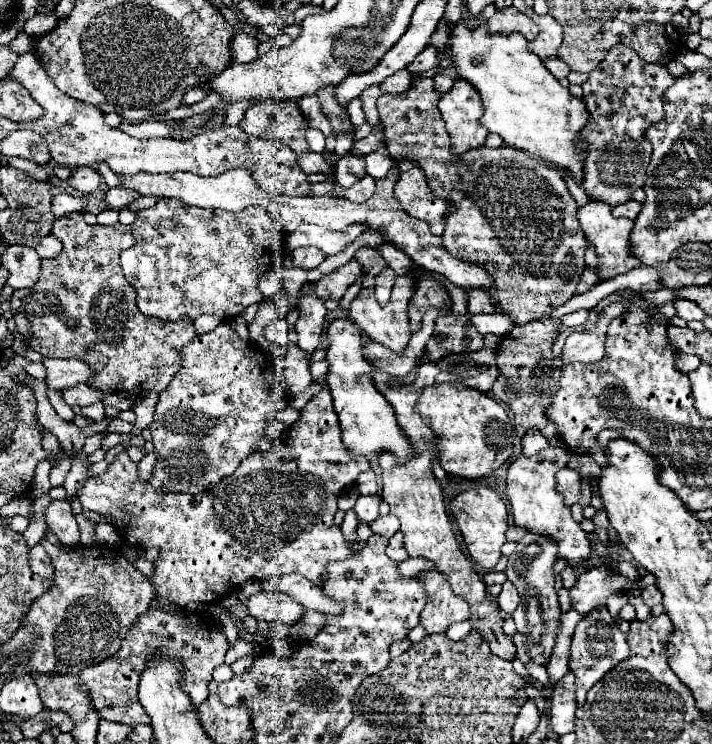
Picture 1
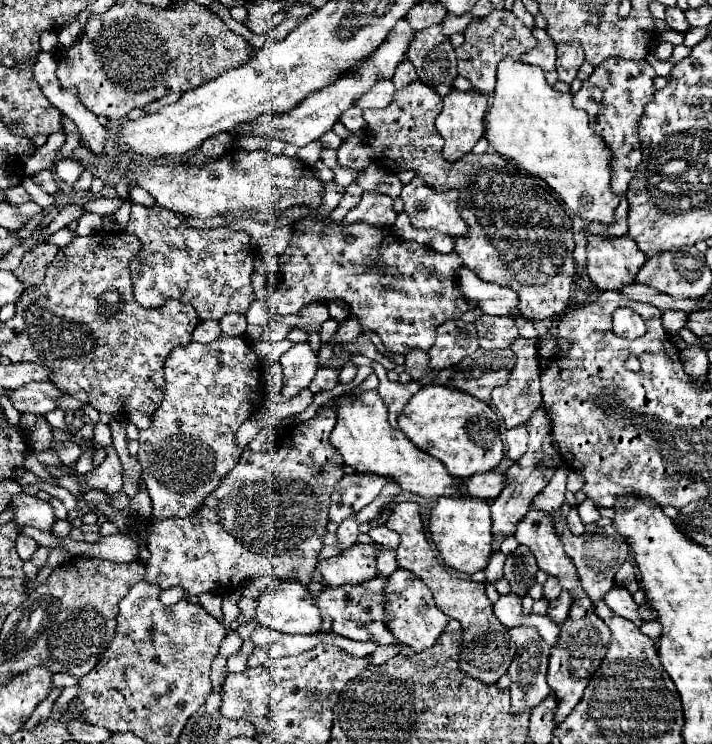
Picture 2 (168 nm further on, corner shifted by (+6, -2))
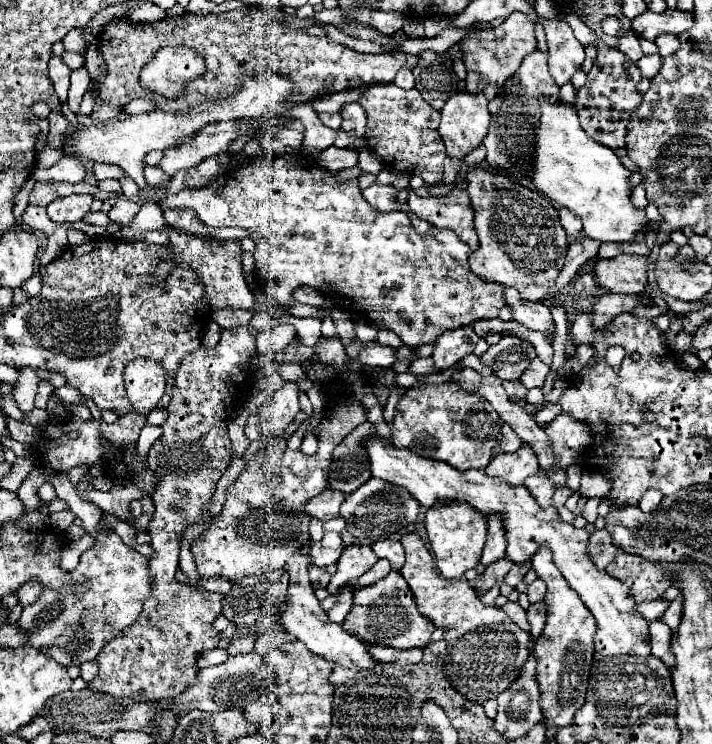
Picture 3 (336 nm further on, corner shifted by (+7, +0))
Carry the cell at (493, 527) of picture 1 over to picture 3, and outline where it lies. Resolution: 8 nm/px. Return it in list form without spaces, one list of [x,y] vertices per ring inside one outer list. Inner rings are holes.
[[[435,504],[425,514],[425,530],[435,554],[435,562],[439,572],[445,578],[461,578],[467,570],[479,564],[485,534],[487,534],[487,520],[481,512],[471,508],[469,504]]]

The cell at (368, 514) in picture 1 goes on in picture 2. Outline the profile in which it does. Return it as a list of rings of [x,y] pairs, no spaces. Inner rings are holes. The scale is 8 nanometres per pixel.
[[[356,514],[348,516],[340,526],[338,526],[338,546],[340,548],[350,548],[358,536],[360,536],[360,522],[356,520]]]

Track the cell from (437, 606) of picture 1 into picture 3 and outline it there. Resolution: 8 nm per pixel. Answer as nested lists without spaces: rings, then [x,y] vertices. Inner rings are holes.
[[[389,572],[383,580],[355,590],[353,606],[343,620],[343,628],[361,642],[369,640],[369,644],[381,644],[399,650],[425,648],[435,630],[433,622],[417,612],[413,594],[409,592],[409,586],[399,572]]]

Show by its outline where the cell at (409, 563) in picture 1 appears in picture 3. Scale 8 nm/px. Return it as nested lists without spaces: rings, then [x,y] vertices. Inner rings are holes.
[[[365,644],[369,654],[379,660],[379,662],[389,662],[389,664],[417,664],[423,658],[423,648],[411,648],[411,650],[395,650],[395,648],[383,648],[375,644]]]

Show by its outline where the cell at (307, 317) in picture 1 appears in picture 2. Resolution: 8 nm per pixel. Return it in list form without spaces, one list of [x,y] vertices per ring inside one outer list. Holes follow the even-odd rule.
[[[296,342],[288,352],[282,354],[282,368],[284,368],[282,394],[290,398],[296,396],[302,388],[308,388],[318,370],[318,360],[316,354],[310,350],[308,342]]]

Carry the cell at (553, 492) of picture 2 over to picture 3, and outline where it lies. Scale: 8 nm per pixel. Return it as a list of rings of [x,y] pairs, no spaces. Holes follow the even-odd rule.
[[[533,474],[533,476],[529,476],[525,486],[533,494],[533,498],[539,502],[541,508],[551,506],[551,498],[553,498],[555,486],[549,482],[549,478],[545,474]]]

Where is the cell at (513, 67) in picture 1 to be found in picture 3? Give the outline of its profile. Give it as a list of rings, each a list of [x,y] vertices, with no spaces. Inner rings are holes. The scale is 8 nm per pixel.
[[[541,100],[541,126],[537,130],[535,148],[531,174],[535,188],[557,206],[575,212],[583,222],[585,236],[599,242],[635,242],[635,234],[649,224],[649,218],[645,210],[635,208],[631,202],[631,172],[619,162],[619,156],[611,148],[591,140],[583,132],[573,106]]]

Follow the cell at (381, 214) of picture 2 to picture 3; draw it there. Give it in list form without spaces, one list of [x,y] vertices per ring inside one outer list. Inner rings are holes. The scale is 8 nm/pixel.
[[[375,184],[367,190],[363,190],[363,196],[365,200],[375,206],[377,210],[381,212],[393,212],[393,210],[399,210],[399,204],[397,204],[397,190],[393,186],[381,186],[381,184]]]

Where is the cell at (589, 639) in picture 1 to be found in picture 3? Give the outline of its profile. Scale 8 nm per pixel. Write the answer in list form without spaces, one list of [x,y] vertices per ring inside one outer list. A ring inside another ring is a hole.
[[[541,548],[533,556],[533,570],[547,584],[547,622],[543,634],[533,644],[533,656],[537,656],[537,684],[541,688],[541,712],[547,726],[563,728],[573,724],[575,712],[585,704],[589,670],[593,662],[593,636],[597,628],[591,612],[555,568],[547,548]]]

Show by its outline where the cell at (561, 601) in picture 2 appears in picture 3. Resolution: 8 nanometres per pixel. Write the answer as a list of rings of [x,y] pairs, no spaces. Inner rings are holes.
[[[545,602],[531,604],[529,610],[527,610],[527,618],[529,618],[529,624],[531,624],[531,636],[533,638],[541,636],[543,626],[545,626]]]

